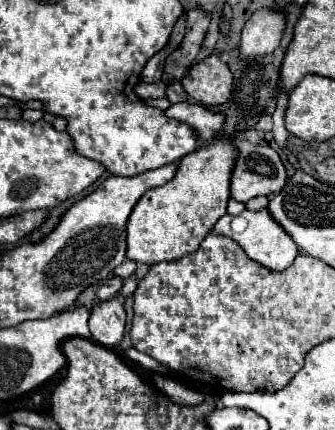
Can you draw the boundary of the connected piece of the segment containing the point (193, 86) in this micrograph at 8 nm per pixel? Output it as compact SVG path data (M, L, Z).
M211 54L197 66L193 66L181 80L187 94L203 106L225 104L231 96L233 74L217 54Z

